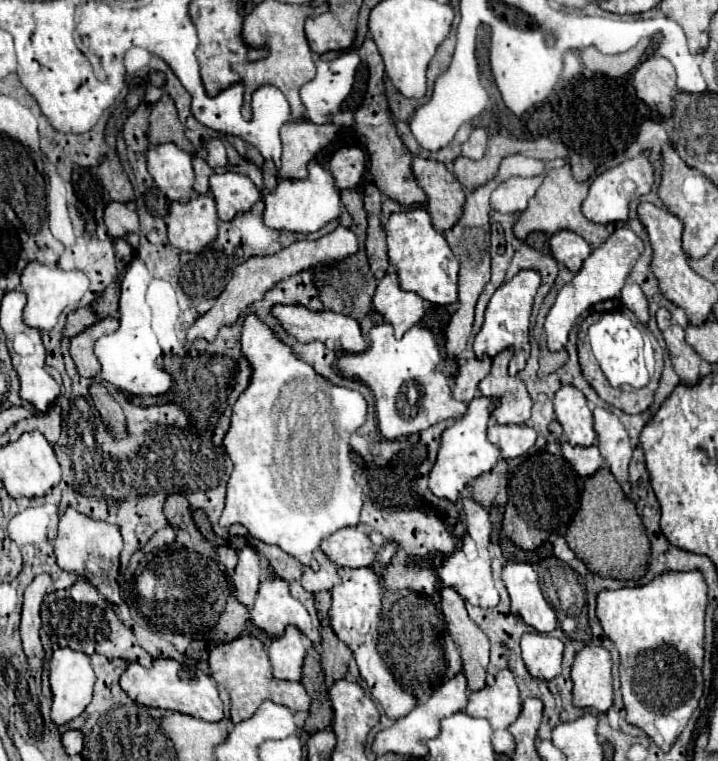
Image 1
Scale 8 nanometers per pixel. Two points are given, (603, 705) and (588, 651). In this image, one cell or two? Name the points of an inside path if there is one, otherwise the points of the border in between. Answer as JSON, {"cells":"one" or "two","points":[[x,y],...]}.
{"cells":"one","points":[[594,678]]}

